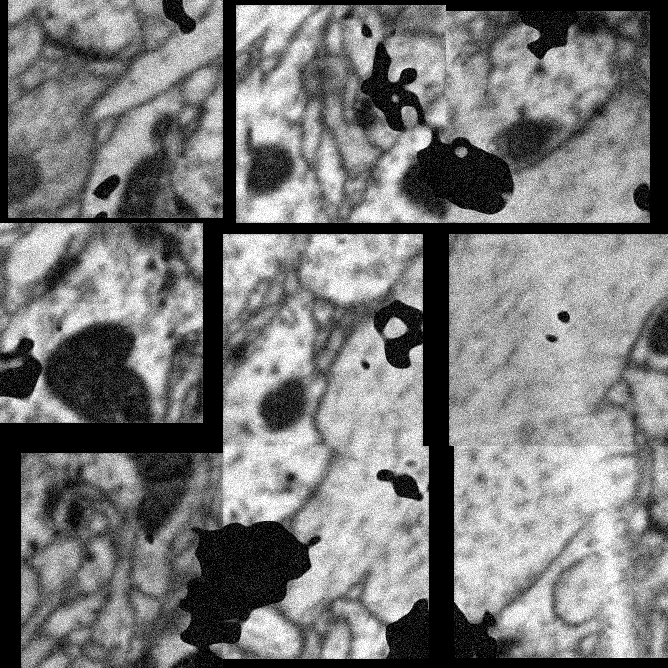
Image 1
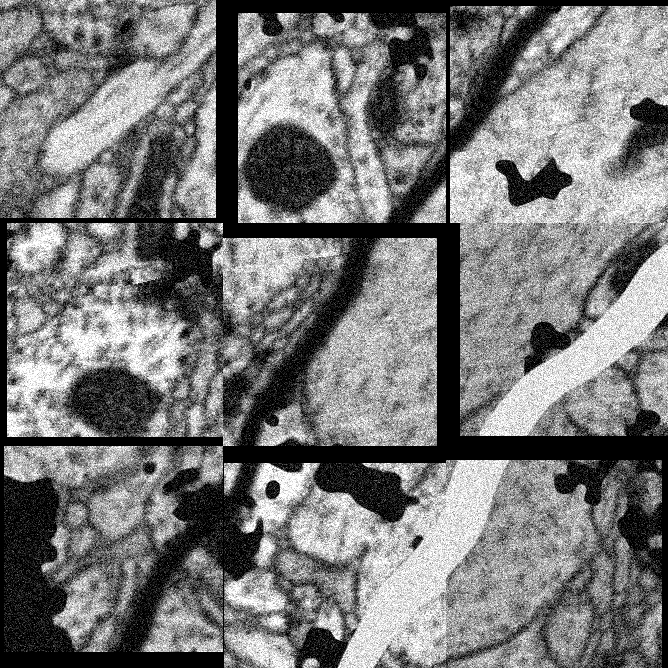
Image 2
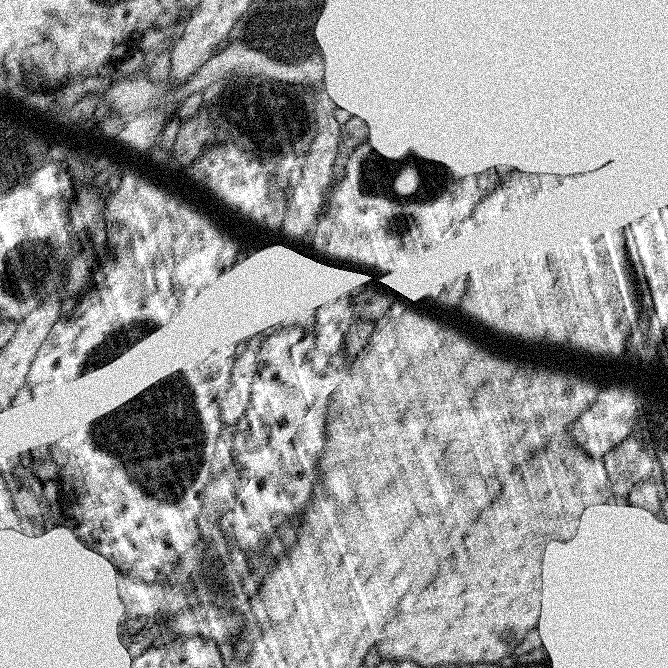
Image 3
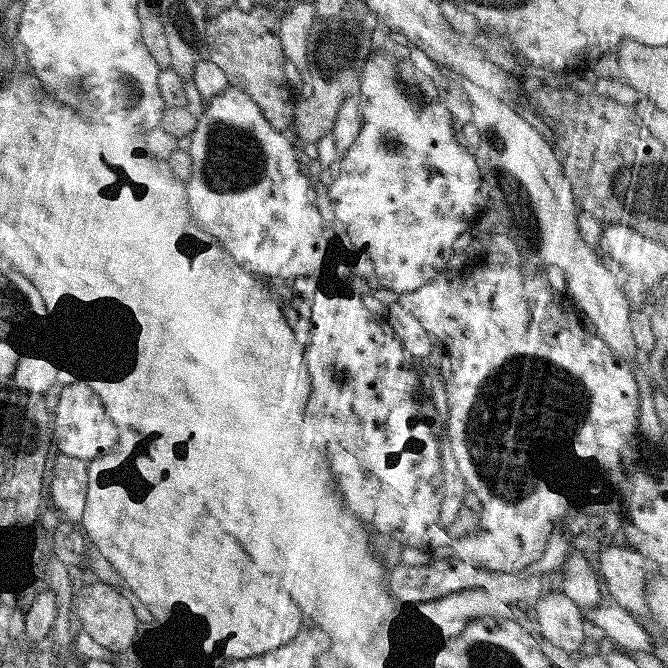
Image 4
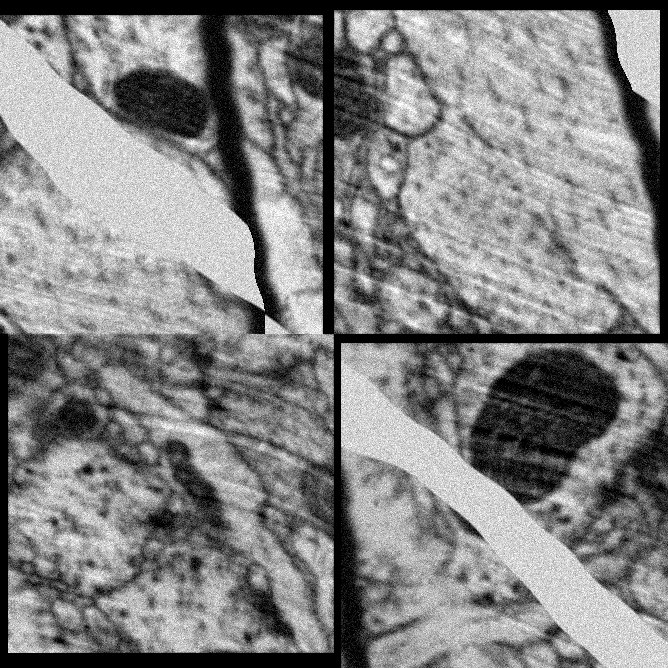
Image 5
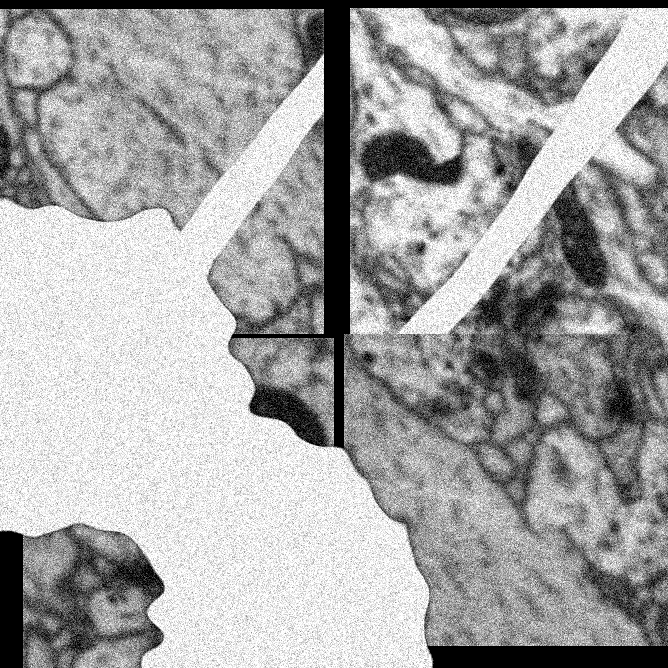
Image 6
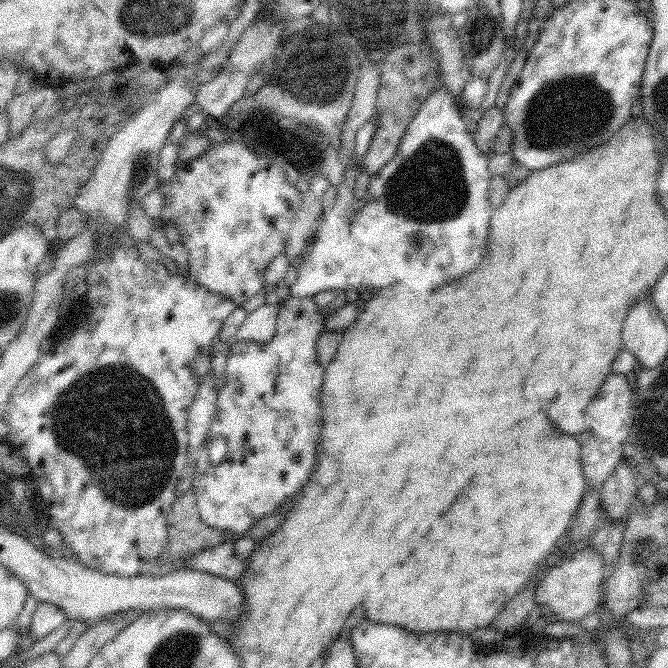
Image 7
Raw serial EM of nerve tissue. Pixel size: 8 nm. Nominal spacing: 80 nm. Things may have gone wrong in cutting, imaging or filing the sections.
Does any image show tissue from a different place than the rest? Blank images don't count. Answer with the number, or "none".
none

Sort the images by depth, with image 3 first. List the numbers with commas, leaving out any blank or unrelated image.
3, 7, 5, 4, 1, 6, 2

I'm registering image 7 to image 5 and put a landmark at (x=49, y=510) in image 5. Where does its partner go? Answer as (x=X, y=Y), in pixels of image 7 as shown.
(x=263, y=204)

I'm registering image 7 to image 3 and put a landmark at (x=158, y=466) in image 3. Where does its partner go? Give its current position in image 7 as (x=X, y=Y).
(x=126, y=470)

